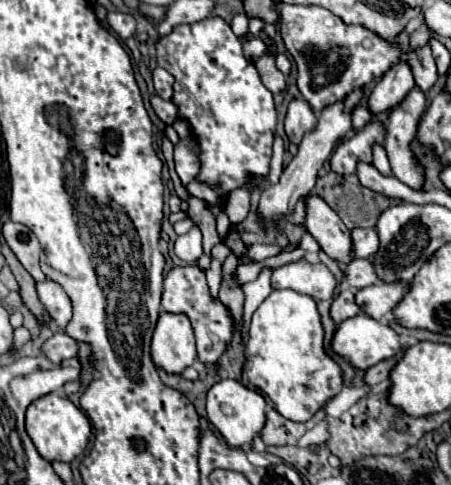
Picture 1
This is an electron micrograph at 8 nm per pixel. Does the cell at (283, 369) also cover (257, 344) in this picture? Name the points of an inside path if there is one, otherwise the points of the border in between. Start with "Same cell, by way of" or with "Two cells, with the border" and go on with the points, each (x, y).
Same cell, by way of (273, 361)

